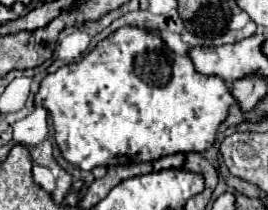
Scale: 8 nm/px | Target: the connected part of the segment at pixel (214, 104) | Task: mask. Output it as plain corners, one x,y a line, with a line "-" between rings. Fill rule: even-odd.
136,25
116,29
80,61
46,75
34,99
36,107
52,115
54,137
64,159
82,171
92,171
98,165
110,167
156,161
172,153
202,153
214,143
218,125
226,119
232,103
234,97
220,77
198,73
188,55
172,53
152,29

